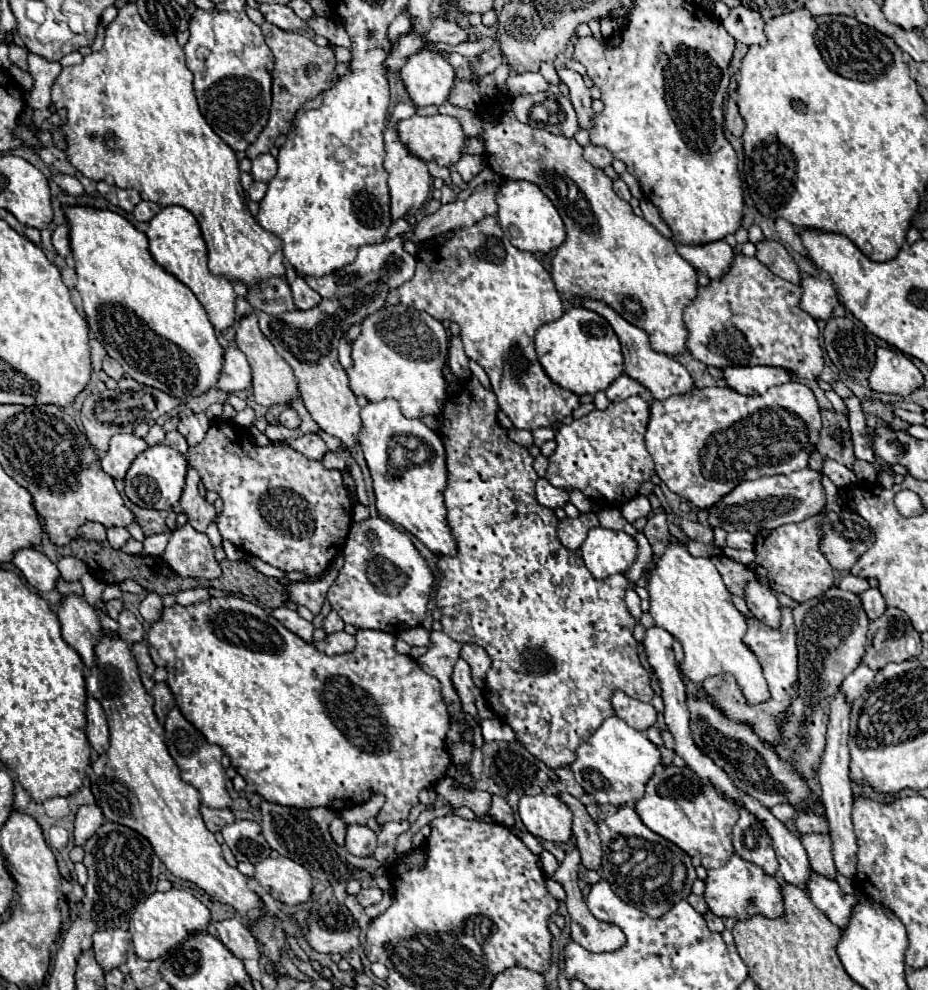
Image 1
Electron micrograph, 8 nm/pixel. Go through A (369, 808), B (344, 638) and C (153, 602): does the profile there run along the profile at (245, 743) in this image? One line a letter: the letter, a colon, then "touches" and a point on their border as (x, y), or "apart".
A: touches (367, 801)
B: touches (337, 654)
C: touches (160, 617)

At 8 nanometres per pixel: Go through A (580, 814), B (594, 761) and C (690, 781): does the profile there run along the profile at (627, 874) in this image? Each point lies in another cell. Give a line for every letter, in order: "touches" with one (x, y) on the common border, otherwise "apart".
A: touches (601, 845)
B: touches (626, 805)
C: touches (659, 833)

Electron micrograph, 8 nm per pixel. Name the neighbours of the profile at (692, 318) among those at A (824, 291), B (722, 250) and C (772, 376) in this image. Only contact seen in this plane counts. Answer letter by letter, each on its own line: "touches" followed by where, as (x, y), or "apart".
A: touches (804, 309)
B: touches (727, 272)
C: touches (760, 364)

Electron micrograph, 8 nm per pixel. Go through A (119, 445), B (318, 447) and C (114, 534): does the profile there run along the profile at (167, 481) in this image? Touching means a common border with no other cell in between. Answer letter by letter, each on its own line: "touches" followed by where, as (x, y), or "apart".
A: touches (133, 461)
B: apart
C: apart

